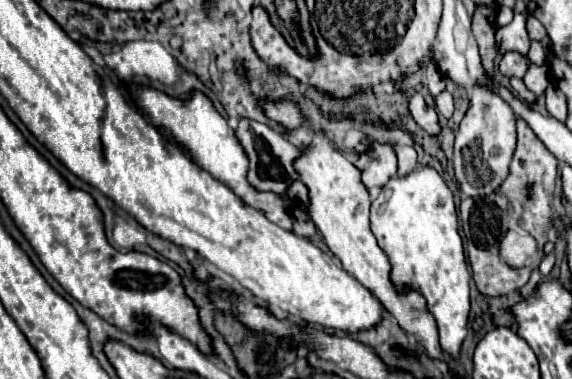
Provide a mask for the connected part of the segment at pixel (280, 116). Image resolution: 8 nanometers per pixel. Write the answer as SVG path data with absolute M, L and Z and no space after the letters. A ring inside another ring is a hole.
M263 100L261 104L265 108L265 114L271 116L271 120L279 122L287 130L295 130L295 128L299 128L303 124L303 116L301 116L297 104L293 104L293 102L269 102L269 100Z

